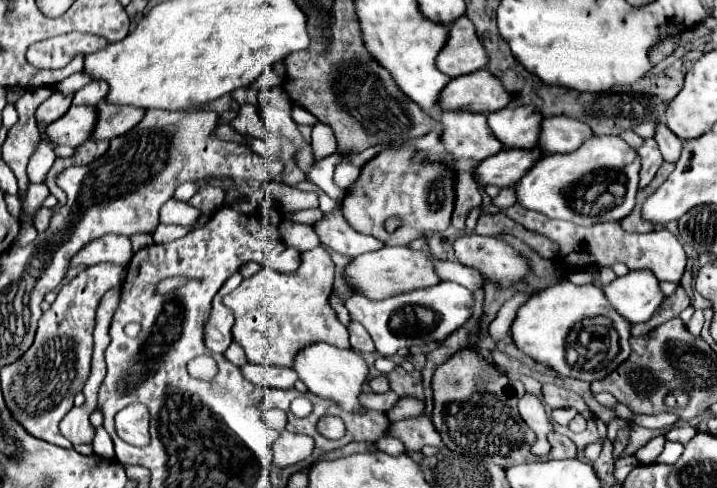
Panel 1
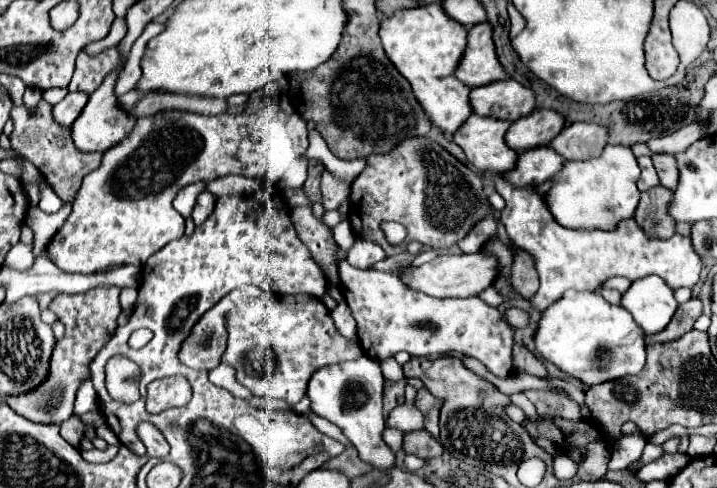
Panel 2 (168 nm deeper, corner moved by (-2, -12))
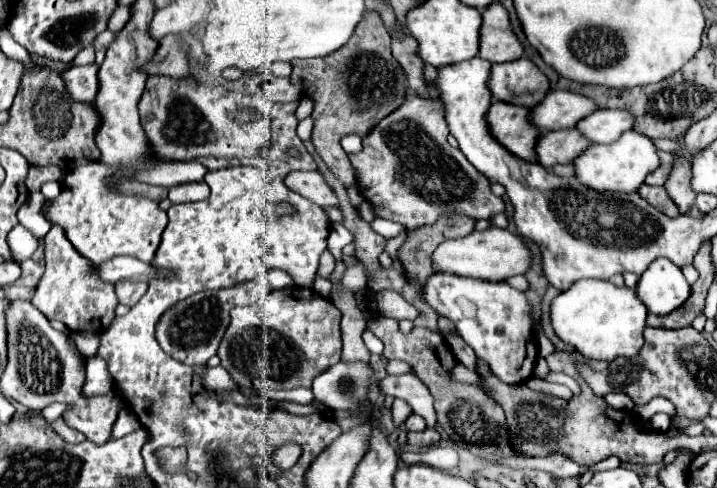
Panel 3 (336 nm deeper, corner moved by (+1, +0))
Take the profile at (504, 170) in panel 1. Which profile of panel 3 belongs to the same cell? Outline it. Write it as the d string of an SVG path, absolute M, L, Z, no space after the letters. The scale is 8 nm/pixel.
M558 130L542 134L534 146L534 152L538 164L550 170L556 164L572 162L588 146L590 142L584 140L576 130Z

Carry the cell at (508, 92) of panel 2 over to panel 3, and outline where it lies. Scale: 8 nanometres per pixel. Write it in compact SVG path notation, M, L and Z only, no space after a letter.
M518 58L514 62L492 64L488 90L496 100L534 108L550 86L548 78L528 58Z

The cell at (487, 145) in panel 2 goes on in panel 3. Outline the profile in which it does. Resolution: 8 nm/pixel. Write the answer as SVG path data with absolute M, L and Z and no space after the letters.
M492 100L486 112L486 122L490 134L498 144L502 144L508 152L522 160L536 162L534 144L540 134L532 124L528 124L528 112L530 108L520 108L516 104Z

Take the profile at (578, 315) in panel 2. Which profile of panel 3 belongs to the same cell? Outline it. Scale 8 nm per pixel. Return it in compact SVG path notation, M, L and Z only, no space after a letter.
M578 280L560 292L550 304L550 318L556 336L588 360L612 362L618 356L632 358L642 348L646 306L630 288L616 288L606 280Z

